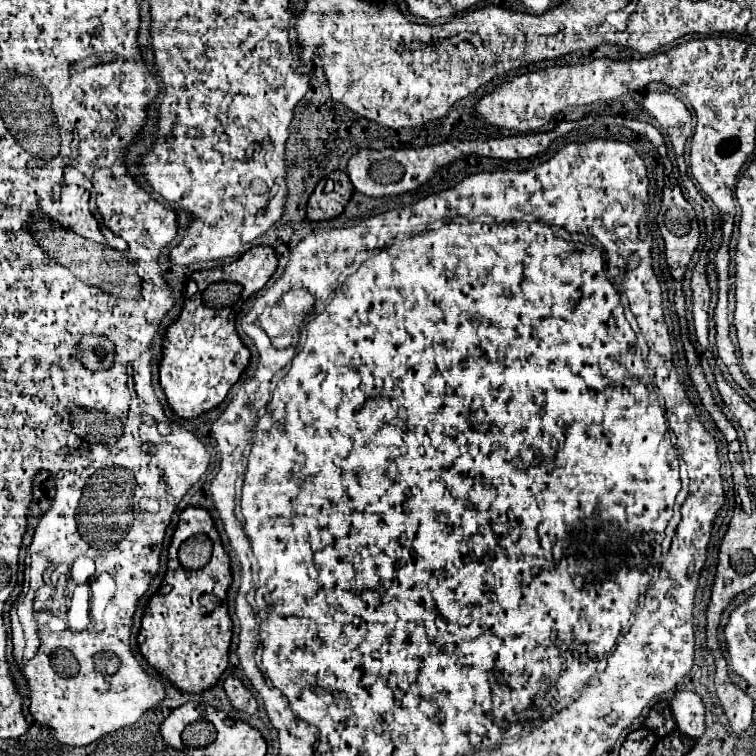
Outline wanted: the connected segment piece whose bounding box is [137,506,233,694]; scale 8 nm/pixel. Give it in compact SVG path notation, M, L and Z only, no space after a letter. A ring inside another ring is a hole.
M189 506L187 510L183 510L177 530L173 534L173 542L169 548L169 566L162 582L162 585L171 584L171 590L169 592L163 590L161 596L151 596L143 622L141 622L141 632L137 638L139 648L145 660L161 676L171 680L181 692L189 692L189 694L203 692L215 686L221 674L227 670L229 646L233 636L233 622L229 618L229 610L225 602L227 590L233 582L231 562L229 562L229 554L223 548L215 522L207 510L195 508L195 506ZM201 532L205 532L213 540L213 560L209 560L209 564L205 564L205 568L199 568L197 572L185 572L185 568L177 564L177 548L181 548L181 540L185 540L185 536L195 536ZM203 594L215 594L223 604L217 606L211 614L207 614L199 604L199 598Z

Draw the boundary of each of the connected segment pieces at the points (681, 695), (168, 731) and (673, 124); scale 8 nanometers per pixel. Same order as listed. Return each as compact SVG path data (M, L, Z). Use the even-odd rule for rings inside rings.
M687 690L677 692L671 700L671 712L683 734L699 738L701 732L705 732L705 706L699 694Z
M183 704L181 708L175 708L161 724L161 734L163 740L175 748L175 750L184 750L185 746L181 742L181 732L183 728L191 722L191 704Z
M651 92L645 96L643 108L655 118L655 122L659 124L659 130L671 142L677 162L683 162L683 148L693 130L691 126L693 118L687 106L675 94Z

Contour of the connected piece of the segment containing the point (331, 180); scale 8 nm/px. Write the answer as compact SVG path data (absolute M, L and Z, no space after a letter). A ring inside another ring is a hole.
M335 170L321 180L307 204L307 218L313 222L331 220L343 214L343 208L353 196L353 184L345 172Z

